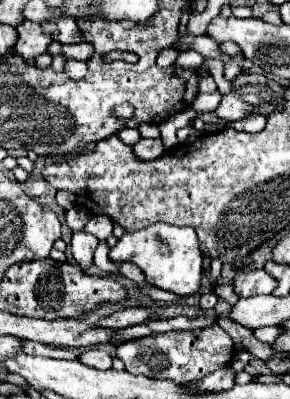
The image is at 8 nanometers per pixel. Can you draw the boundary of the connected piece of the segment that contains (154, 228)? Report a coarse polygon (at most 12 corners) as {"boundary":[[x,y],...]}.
{"boundary":[[192,227],[124,233],[112,261],[132,261],[158,287],[192,295],[202,251]]}

